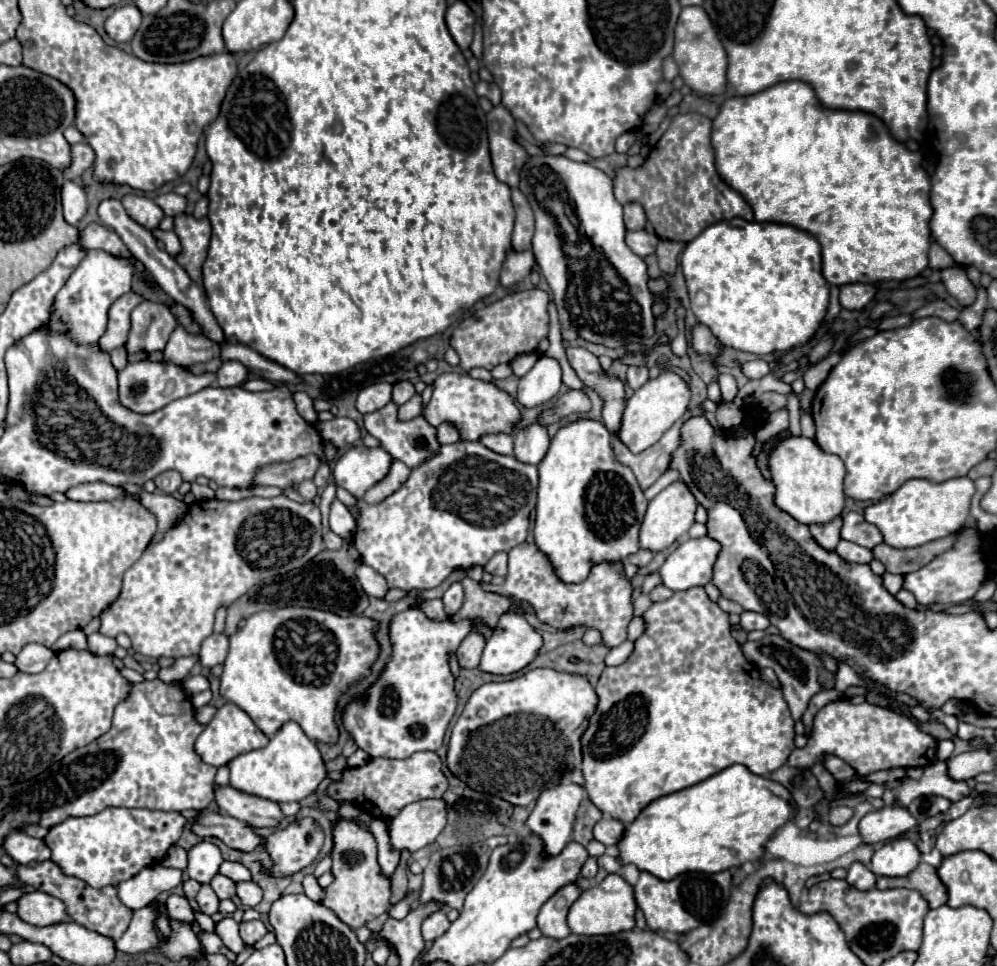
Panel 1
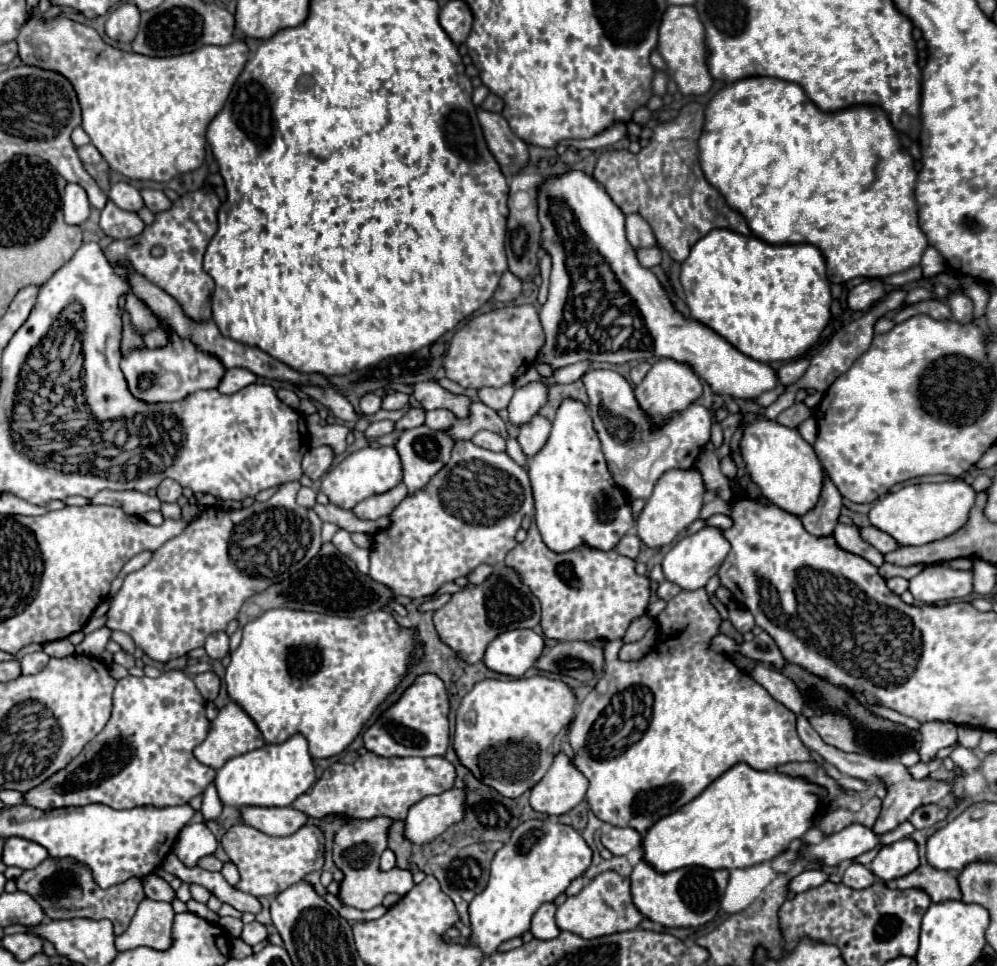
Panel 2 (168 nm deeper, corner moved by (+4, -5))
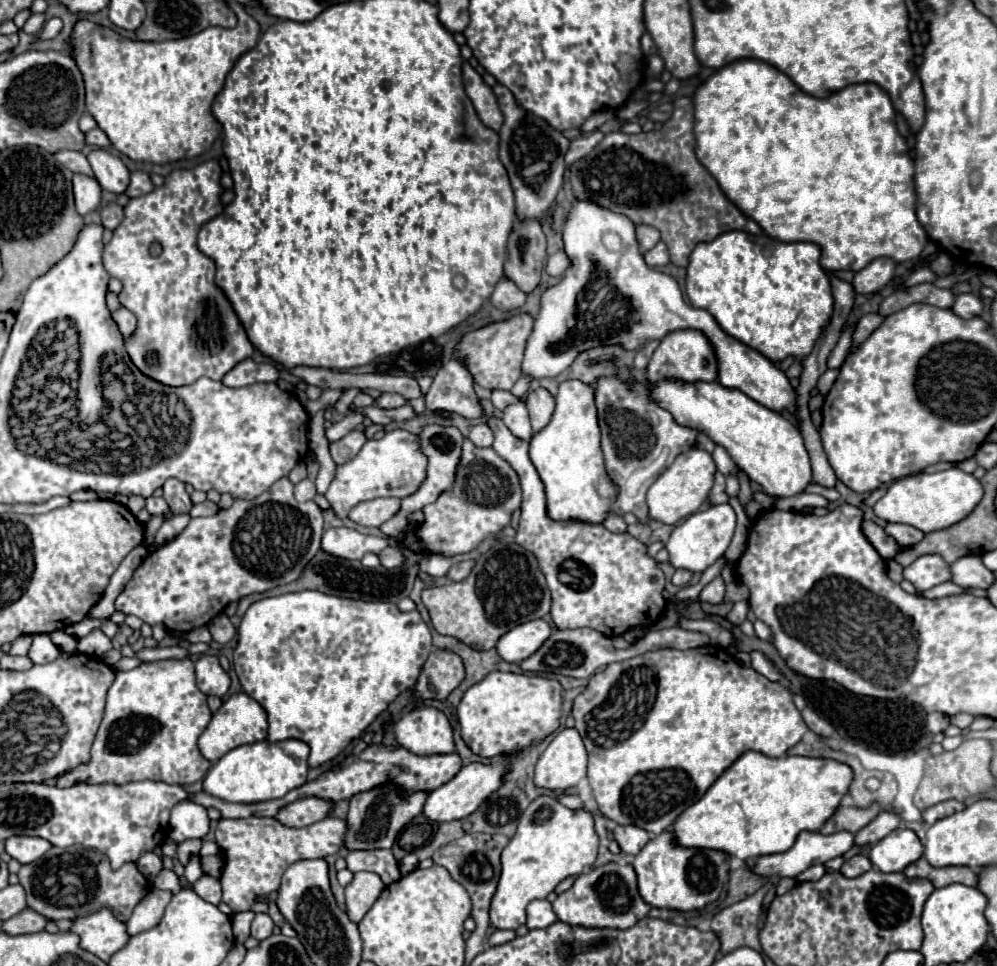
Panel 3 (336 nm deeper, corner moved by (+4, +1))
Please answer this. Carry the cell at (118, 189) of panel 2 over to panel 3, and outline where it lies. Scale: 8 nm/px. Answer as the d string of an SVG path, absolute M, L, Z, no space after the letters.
M94 148L88 154L88 162L90 162L90 166L92 166L92 170L104 190L114 192L114 194L126 192L126 188L130 184L130 172L118 156L112 156L106 150Z

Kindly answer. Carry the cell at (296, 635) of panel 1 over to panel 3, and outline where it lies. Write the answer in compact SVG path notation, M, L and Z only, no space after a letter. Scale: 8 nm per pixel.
M306 590L306 592L294 592L294 594L280 594L280 596L272 596L272 598L264 598L254 602L244 618L242 624L238 628L238 646L234 650L234 670L236 676L240 680L242 690L254 698L268 714L268 740L276 742L276 740L288 740L288 738L298 738L304 740L310 746L310 758L308 764L310 766L320 766L328 760L332 760L334 756L338 756L350 742L352 738L360 736L374 720L380 712L384 712L388 708L388 704L402 694L404 690L412 688L420 676L420 670L426 662L426 658L432 652L432 636L430 636L430 628L426 626L426 622L422 620L418 610L412 612L400 612L396 604L390 602L360 602L360 600L350 600L350 598L336 598L336 596L328 596L328 594L316 594L314 590Z

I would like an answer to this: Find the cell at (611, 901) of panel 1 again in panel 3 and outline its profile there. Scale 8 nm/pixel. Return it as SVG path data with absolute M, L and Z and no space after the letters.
M608 862L604 866L592 868L586 874L580 874L574 886L562 892L552 902L554 914L558 920L570 926L584 926L584 928L630 928L638 920L646 918L650 906L640 898L636 888L636 872L630 864Z

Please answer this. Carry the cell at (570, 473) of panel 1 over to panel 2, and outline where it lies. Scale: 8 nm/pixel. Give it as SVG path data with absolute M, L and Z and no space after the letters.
M574 398L562 400L556 418L552 422L552 432L540 452L536 452L530 460L528 474L532 480L534 500L536 500L536 524L544 544L554 552L568 552L580 544L588 544L598 550L614 550L616 542L634 526L630 504L624 492L614 484L606 460L600 448L600 440L592 426L592 418L588 416L588 408Z

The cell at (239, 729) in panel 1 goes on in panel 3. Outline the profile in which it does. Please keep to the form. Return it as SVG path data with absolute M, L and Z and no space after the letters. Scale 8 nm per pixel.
M238 692L238 694L232 694L218 708L218 712L214 712L208 728L204 730L204 734L198 740L198 748L200 748L200 752L202 752L202 756L206 760L216 762L216 760L220 760L226 752L230 752L236 746L264 740L266 738L266 730L268 730L268 722L266 722L266 712L262 710L262 706L254 698L250 698L248 694Z

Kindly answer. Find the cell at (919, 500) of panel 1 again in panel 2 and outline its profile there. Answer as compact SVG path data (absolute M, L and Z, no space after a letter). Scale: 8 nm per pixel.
M960 478L934 484L906 484L880 498L872 506L868 518L872 526L888 532L900 546L922 546L934 540L942 540L962 528L968 520L968 512L974 500L974 488Z

